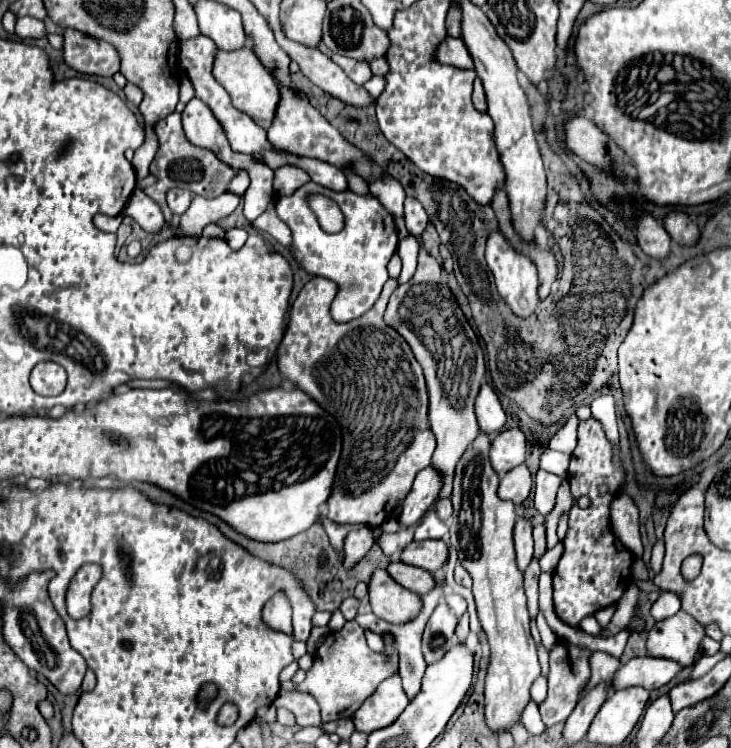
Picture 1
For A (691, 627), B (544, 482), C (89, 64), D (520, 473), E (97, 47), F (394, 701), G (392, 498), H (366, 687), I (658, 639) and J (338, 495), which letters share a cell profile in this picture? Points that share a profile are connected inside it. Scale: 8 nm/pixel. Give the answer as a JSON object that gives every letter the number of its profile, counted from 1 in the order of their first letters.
{"A":1,"B":2,"C":3,"D":4,"E":3,"F":5,"G":6,"H":7,"I":1,"J":6}

